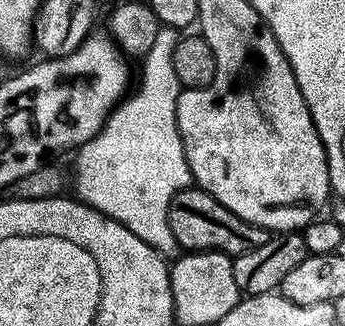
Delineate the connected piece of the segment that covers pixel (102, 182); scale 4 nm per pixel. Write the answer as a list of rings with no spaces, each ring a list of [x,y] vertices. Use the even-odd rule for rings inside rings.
[[[161,26],[154,48],[142,59],[144,71],[136,91],[134,86],[105,117],[103,128],[79,147],[74,191],[79,201],[130,228],[138,240],[150,244],[165,260],[175,259],[182,250],[178,240],[174,240],[174,232],[170,232],[170,200],[194,182],[176,123],[176,105],[182,89],[180,81],[172,77],[172,50],[177,37],[174,28]]]

